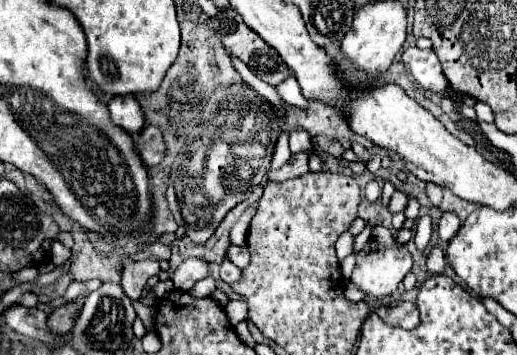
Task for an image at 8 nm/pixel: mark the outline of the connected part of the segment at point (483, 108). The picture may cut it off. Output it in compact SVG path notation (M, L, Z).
M475 103L475 111L477 111L477 121L479 123L493 123L493 111L491 111L489 105Z

